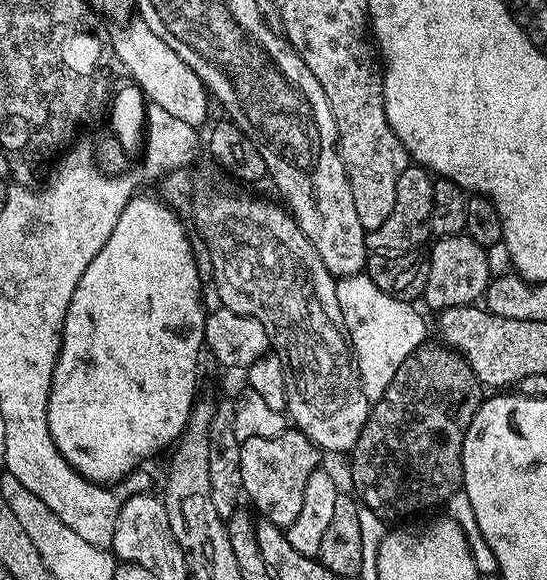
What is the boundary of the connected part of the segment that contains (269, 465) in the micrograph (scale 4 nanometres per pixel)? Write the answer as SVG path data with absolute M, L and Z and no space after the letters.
M293 427L286 428L284 433L274 437L256 437L243 441L239 451L239 467L243 475L243 493L250 501L248 504L258 514L261 512L260 516L264 520L275 523L280 529L288 529L295 519L299 519L307 479L319 467L317 456L317 446Z

